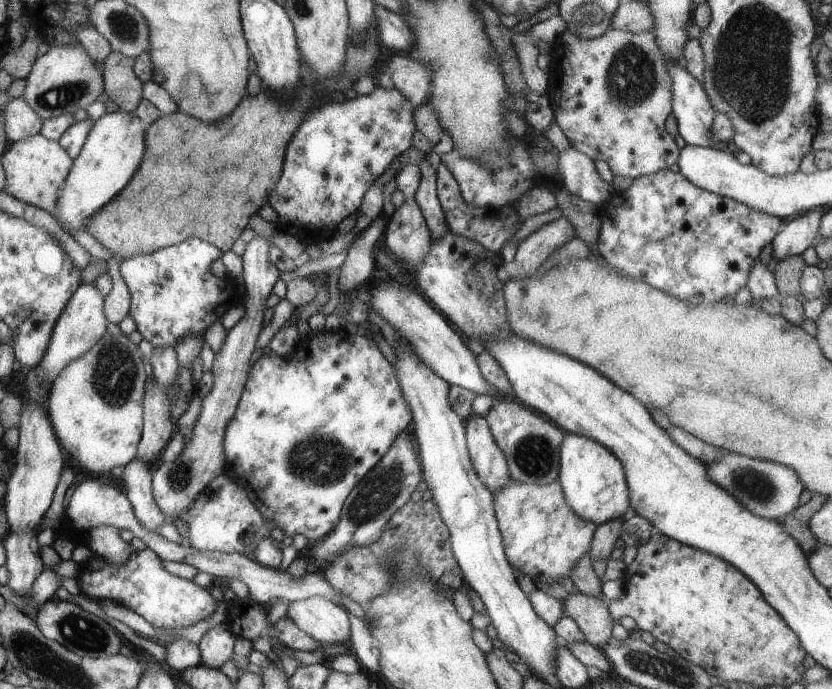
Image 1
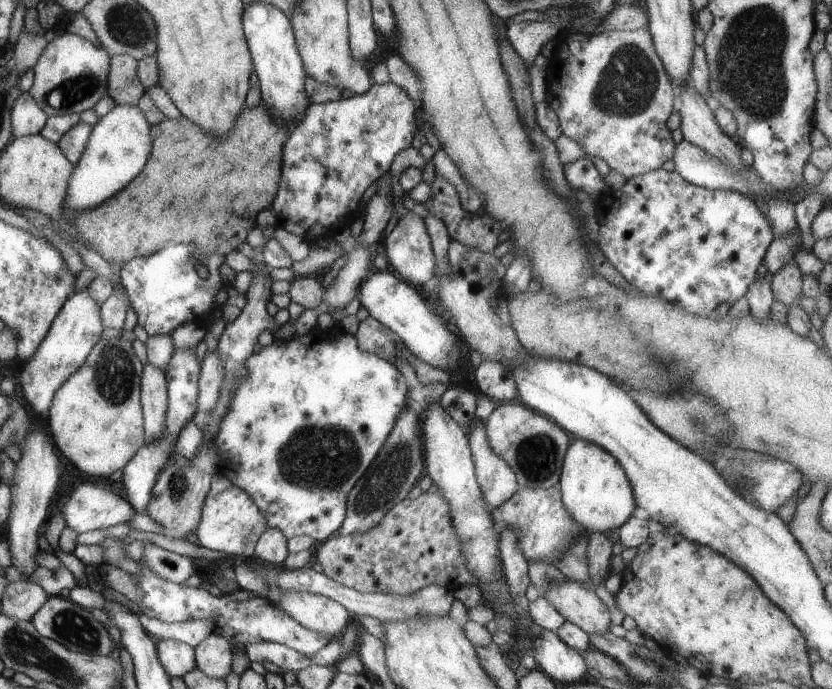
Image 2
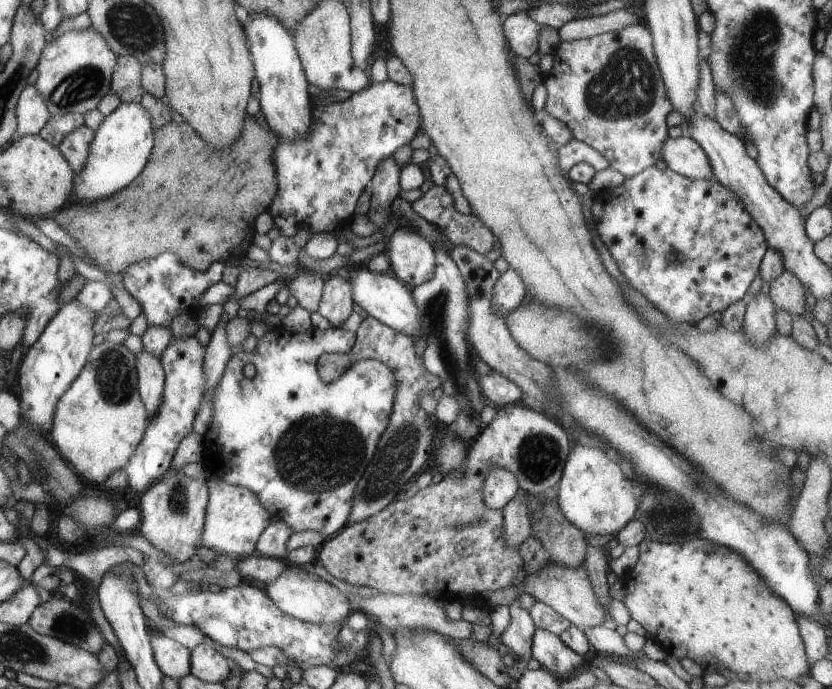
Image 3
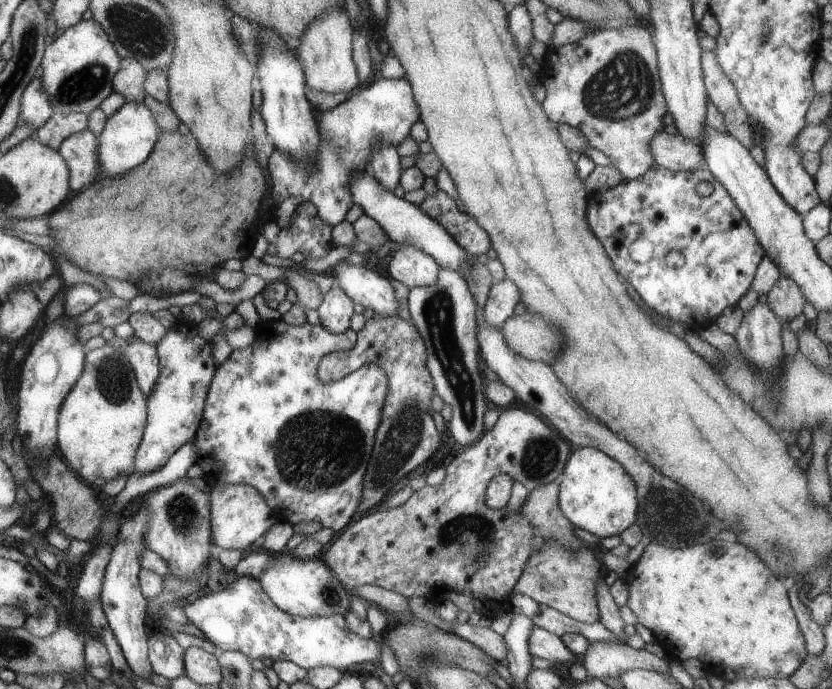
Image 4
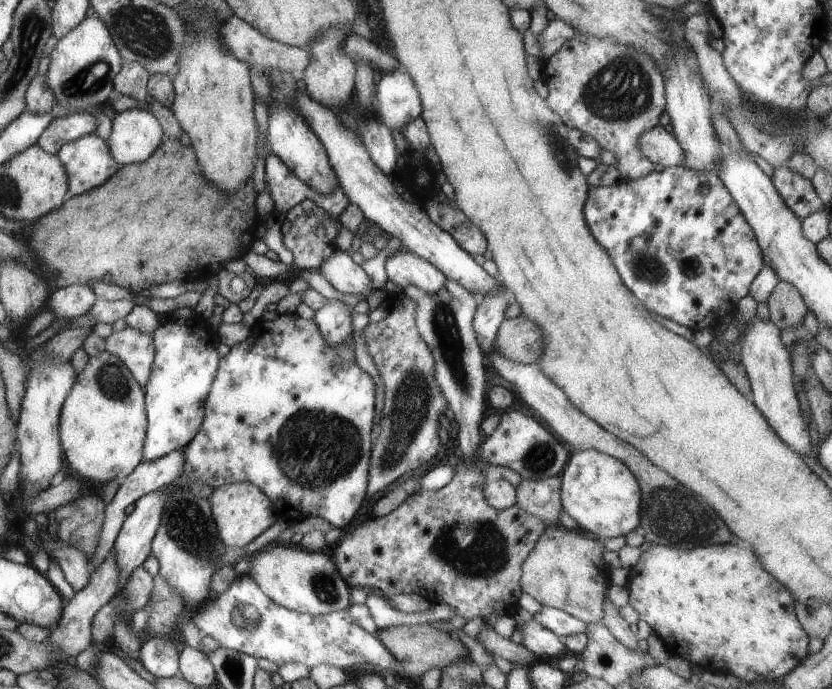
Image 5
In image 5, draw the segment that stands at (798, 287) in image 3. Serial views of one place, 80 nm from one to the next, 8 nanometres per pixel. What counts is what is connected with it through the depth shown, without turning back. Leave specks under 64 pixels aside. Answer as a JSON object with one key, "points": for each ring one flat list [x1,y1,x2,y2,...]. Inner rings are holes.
{"points":[[780,281,768,299,769,320,780,330,794,328,804,322,808,307,797,288,792,284]]}

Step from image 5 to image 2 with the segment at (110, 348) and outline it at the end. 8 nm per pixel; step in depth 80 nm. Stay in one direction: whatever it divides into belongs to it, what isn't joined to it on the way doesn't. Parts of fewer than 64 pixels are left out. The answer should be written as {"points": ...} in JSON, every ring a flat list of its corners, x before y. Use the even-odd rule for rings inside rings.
{"points":[[150,362,145,364,145,372,141,376,141,405,145,417,145,442,152,442,163,433,167,411,167,380,165,372]]}

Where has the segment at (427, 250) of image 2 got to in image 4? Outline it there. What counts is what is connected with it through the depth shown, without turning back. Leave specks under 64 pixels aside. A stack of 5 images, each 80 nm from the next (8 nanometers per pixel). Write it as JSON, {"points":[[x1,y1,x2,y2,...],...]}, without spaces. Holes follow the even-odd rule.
{"points":[[397,245,387,259,387,276,412,287,430,287,436,284,440,266,420,249]]}

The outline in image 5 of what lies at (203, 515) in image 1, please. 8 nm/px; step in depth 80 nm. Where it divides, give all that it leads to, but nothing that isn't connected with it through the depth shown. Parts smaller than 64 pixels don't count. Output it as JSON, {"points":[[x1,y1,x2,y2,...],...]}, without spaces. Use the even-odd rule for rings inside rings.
{"points":[[251,482,224,484,213,489,208,501,212,505,213,519,217,523,219,536,225,545,230,544,232,549,250,544,278,519,272,501,261,488,258,488,258,485]]}

